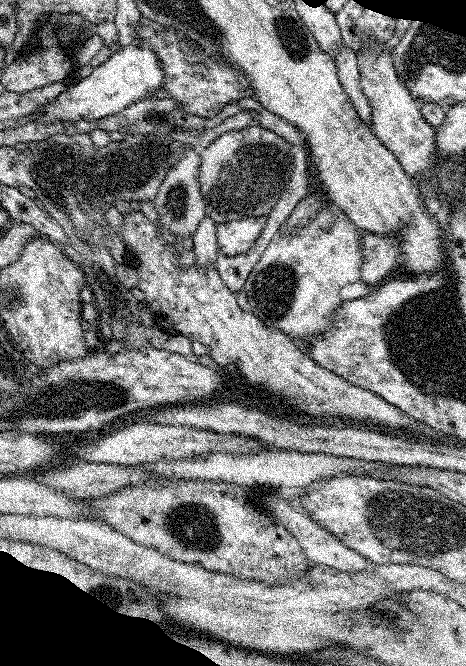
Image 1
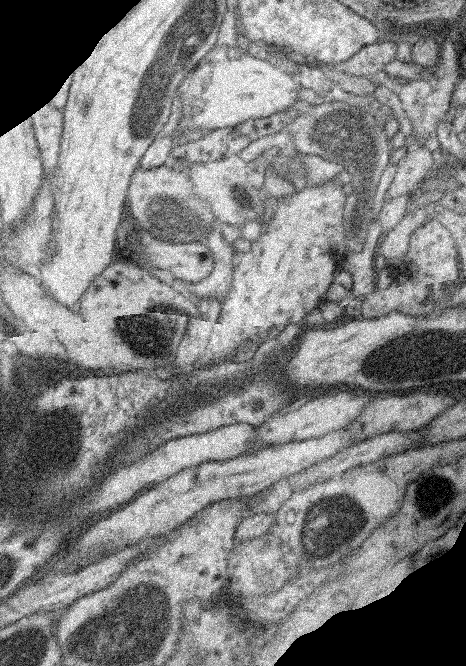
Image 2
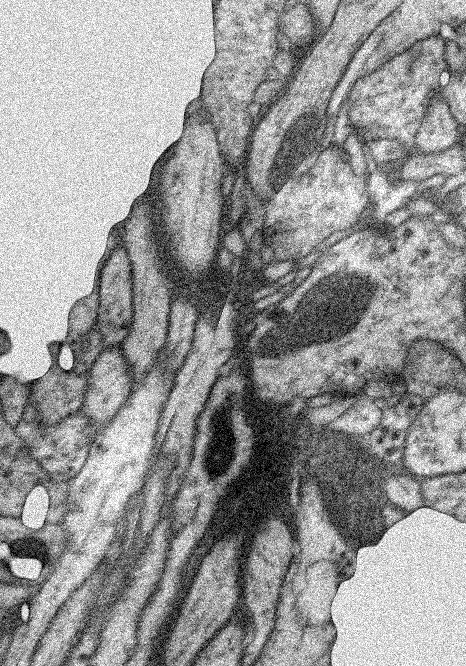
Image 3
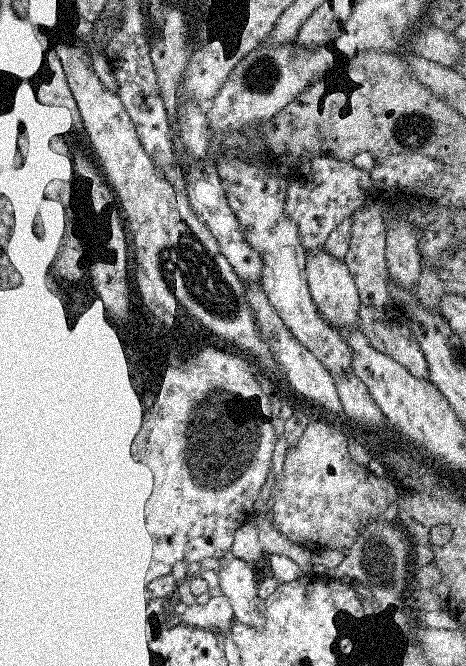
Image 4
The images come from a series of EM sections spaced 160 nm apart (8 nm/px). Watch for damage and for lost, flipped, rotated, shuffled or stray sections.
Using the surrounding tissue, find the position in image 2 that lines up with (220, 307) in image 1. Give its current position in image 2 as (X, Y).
(220, 337)

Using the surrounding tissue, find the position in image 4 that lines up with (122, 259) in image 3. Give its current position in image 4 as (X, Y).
(404, 359)

